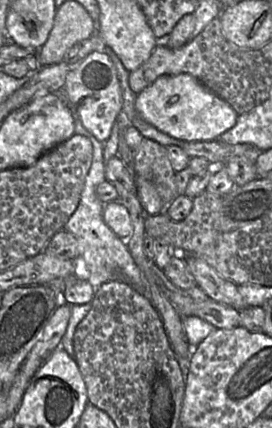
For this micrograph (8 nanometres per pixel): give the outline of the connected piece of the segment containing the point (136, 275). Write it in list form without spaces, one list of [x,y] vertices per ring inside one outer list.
[[[63,88],[52,93],[69,108],[74,119],[75,133],[87,137],[91,141],[93,147],[92,164],[85,178],[79,203],[62,230],[68,231],[77,237],[80,245],[80,257],[89,271],[88,281],[92,285],[94,293],[102,284],[111,280],[126,282],[136,291],[144,292],[145,290],[148,290],[146,277],[134,262],[127,249],[126,242],[118,237],[104,222],[104,203],[102,203],[96,195],[97,186],[106,179],[105,162],[103,159],[104,143],[97,140],[95,136],[83,126],[75,105],[69,100],[66,91]]]

